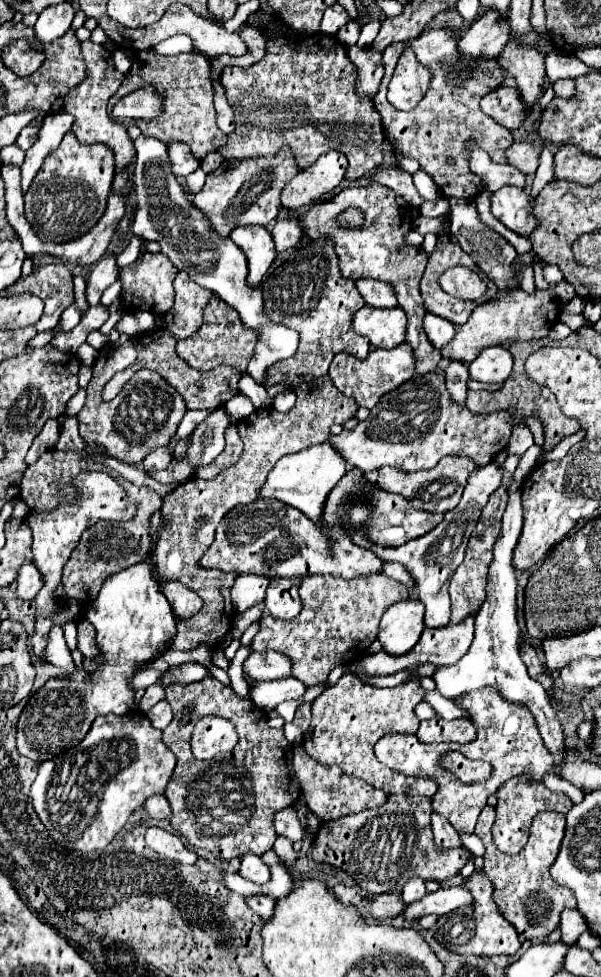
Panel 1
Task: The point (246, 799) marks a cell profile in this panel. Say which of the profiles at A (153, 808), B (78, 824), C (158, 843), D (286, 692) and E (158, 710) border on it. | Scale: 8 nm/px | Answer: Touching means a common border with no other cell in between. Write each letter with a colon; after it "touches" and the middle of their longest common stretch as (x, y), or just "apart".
A: touches (169, 805)
B: touches (174, 756)
C: touches (184, 841)
D: touches (258, 707)
E: touches (171, 713)

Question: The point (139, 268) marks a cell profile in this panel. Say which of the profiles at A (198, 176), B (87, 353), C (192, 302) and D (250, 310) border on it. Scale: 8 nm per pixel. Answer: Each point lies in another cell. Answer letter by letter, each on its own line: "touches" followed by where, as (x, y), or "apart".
A: apart
B: apart
C: touches (174, 293)
D: touches (170, 260)

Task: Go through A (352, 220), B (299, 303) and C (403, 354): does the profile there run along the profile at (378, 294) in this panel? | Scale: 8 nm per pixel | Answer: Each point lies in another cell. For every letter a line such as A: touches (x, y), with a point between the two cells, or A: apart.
A: apart
B: touches (360, 293)
C: apart

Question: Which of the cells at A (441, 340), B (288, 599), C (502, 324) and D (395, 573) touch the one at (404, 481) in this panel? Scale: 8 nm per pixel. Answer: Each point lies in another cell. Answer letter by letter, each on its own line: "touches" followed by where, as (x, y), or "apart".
A: apart
B: apart
C: apart
D: apart

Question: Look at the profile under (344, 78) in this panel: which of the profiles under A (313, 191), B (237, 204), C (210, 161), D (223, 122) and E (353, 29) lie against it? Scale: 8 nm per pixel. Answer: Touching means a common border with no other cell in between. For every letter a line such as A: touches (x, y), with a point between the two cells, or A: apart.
A: touches (328, 151)
B: touches (268, 155)
C: touches (222, 155)
D: touches (229, 105)
E: touches (340, 41)

